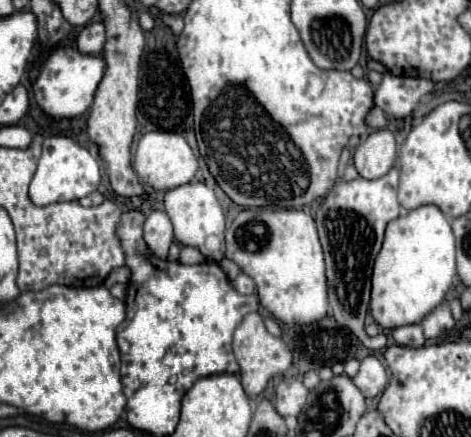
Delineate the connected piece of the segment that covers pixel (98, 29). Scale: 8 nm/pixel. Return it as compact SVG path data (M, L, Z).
M89 23L77 37L79 51L85 55L99 55L105 43L105 29L103 23Z

